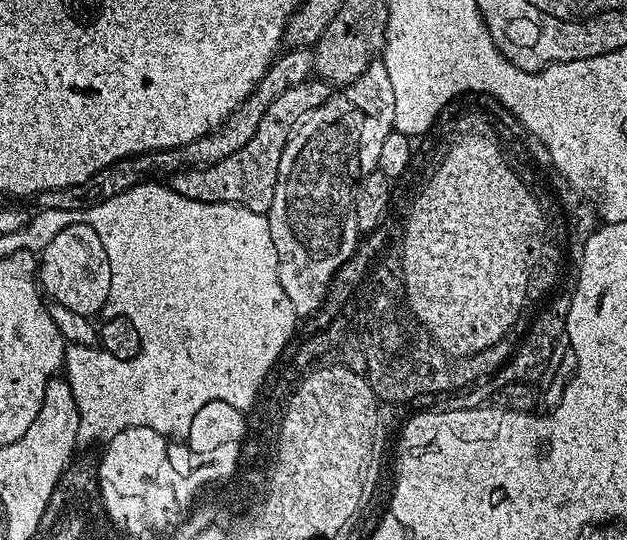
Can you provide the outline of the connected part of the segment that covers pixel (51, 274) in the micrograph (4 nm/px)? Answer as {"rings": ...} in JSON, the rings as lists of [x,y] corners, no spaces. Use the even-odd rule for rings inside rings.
{"rings":[[[79,220],[59,227],[50,242],[39,253],[36,278],[41,291],[62,307],[80,315],[102,312],[111,290],[112,272],[99,234]]]}

